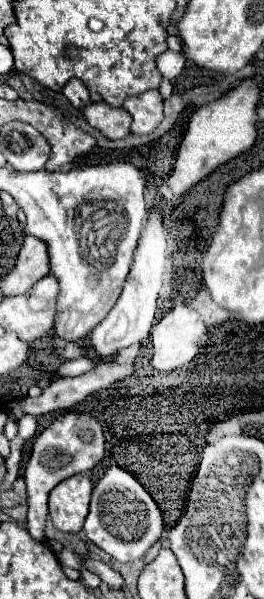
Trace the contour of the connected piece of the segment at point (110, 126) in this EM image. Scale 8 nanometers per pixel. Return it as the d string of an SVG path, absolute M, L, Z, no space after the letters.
M97 102L85 106L83 116L89 126L99 130L109 140L119 140L129 134L131 114L127 114L123 108L113 108L105 102Z

